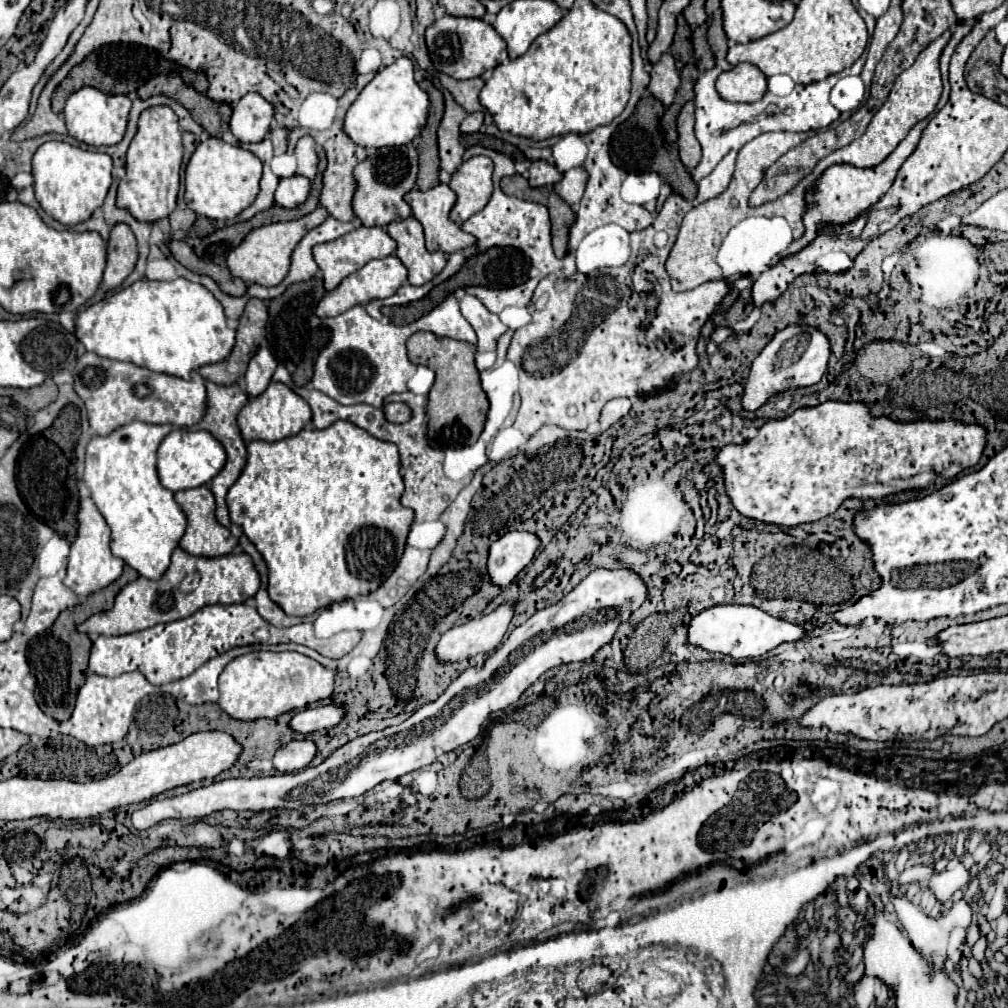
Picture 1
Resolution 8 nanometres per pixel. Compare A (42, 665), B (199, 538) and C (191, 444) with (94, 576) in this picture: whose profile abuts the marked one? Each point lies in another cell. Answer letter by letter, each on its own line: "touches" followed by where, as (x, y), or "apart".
A: touches (106, 586)
B: apart
C: apart

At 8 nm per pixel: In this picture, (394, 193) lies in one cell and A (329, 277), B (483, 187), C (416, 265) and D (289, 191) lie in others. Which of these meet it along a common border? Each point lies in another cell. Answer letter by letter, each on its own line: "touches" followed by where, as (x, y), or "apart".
A: touches (373, 226)
B: apart
C: touches (397, 220)
D: apart

